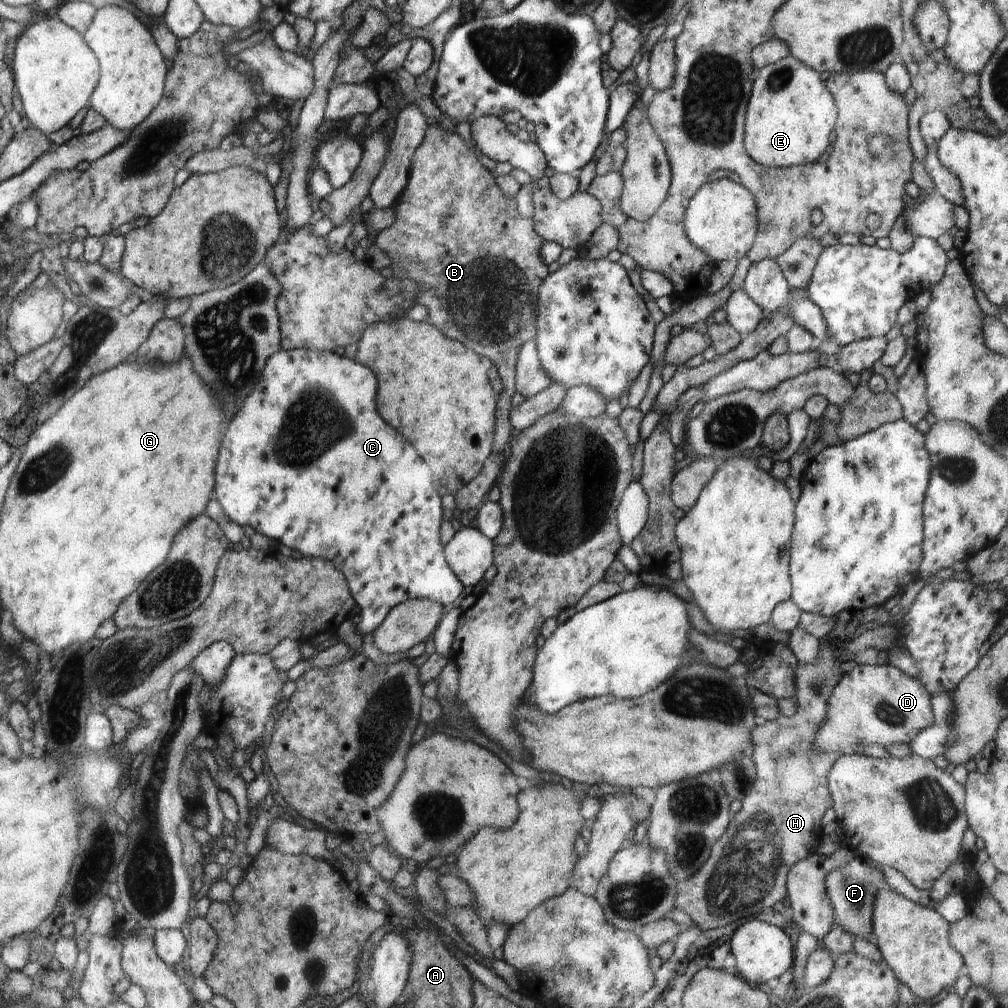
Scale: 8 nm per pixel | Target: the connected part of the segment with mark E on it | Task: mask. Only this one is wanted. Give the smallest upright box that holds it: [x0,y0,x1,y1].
[747,55,838,167]

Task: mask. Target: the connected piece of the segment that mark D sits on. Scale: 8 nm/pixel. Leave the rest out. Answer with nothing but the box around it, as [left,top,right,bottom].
[816,663,935,754]

